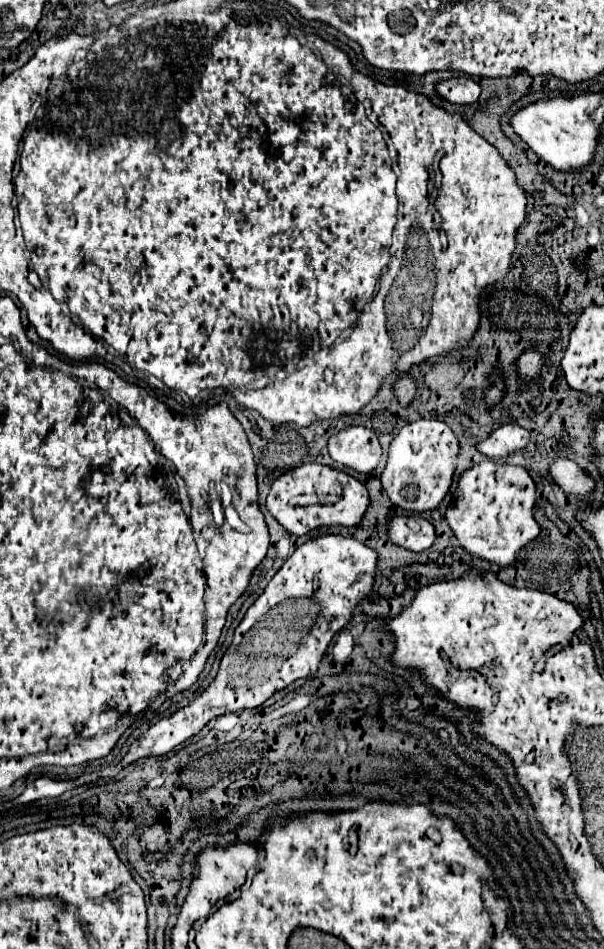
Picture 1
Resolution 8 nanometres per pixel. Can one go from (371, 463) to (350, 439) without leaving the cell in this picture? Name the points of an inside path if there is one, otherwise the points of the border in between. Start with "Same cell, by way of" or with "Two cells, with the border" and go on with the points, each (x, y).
Same cell, by way of (343, 452)

